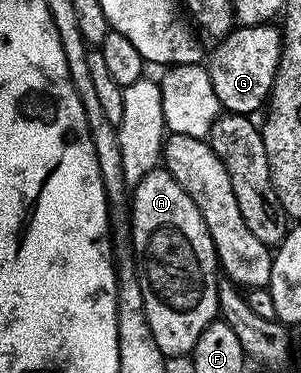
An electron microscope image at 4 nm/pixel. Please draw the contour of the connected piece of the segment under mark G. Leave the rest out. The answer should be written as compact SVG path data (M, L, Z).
M238 24L228 36L216 42L217 50L207 57L207 68L215 99L219 99L225 113L256 114L256 109L266 104L273 91L275 75L281 62L283 33L276 24Z

